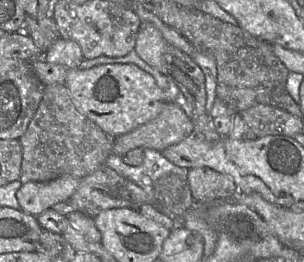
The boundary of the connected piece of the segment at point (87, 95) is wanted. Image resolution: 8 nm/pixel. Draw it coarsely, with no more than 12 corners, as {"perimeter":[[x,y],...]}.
{"perimeter":[[135,64],[68,69],[76,109],[110,137],[168,103]]}

